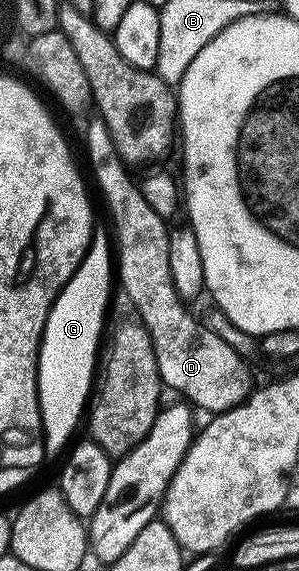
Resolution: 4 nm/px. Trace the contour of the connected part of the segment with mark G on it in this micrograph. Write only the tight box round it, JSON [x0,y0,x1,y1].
[38,223,114,457]

